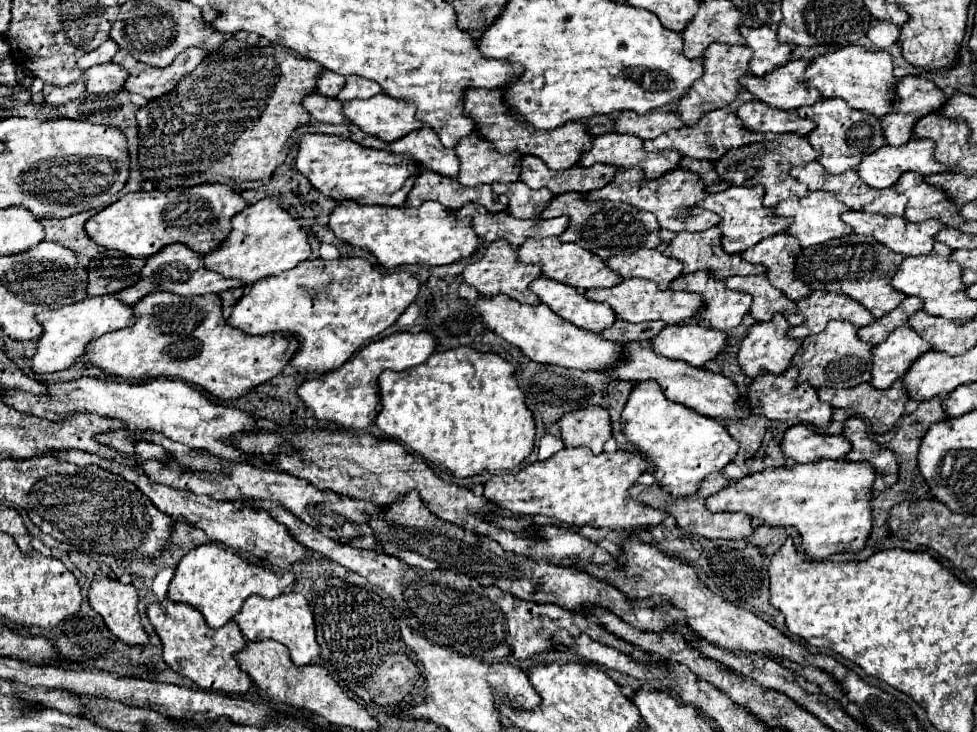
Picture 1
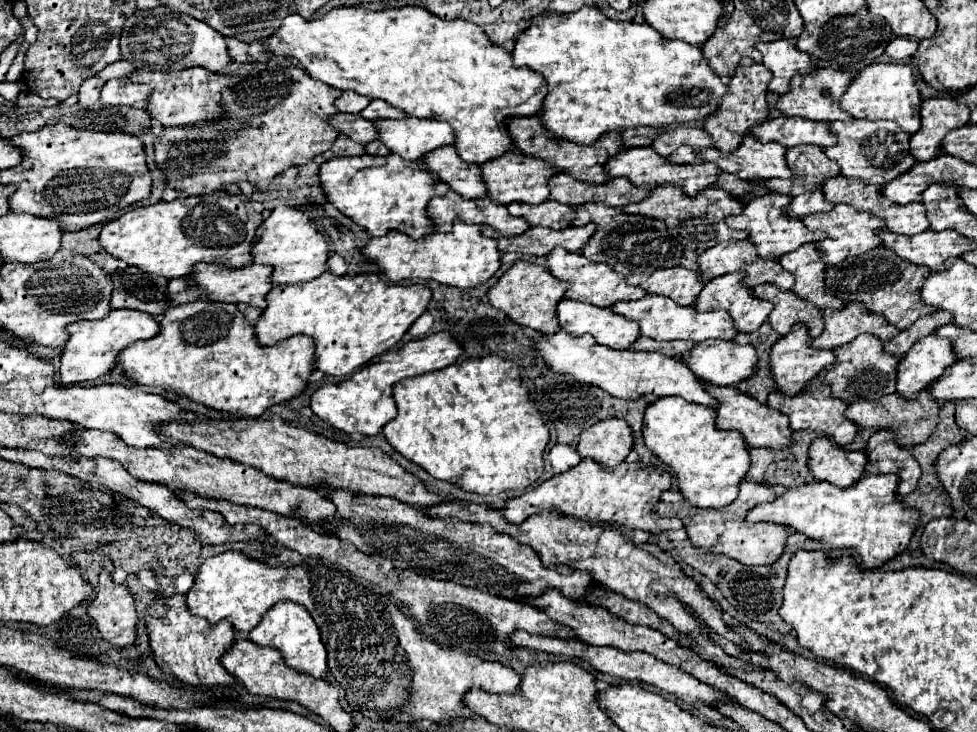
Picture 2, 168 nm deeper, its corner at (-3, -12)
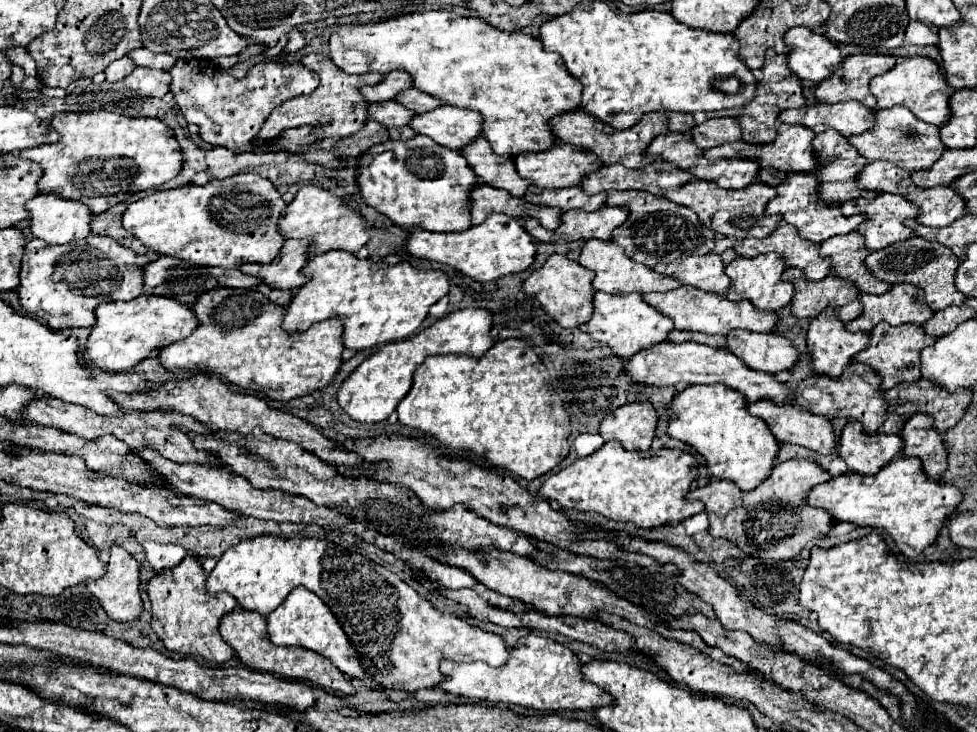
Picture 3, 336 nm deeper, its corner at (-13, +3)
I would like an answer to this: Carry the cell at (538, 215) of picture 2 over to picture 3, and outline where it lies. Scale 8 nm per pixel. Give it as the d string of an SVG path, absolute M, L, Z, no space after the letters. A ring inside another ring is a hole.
M531 185L523 197L527 203L535 205L547 205L547 207L559 207L563 213L571 209L583 209L583 211L597 211L605 205L605 193L587 195L581 187L565 187L565 189L541 189Z

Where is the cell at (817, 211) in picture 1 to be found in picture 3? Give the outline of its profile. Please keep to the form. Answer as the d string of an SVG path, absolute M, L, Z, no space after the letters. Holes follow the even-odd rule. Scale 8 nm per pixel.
M879 213L867 215L865 221L857 227L857 231L865 237L865 247L869 251L881 249L881 247L891 245L895 241L903 241L913 235L913 231L909 227L905 227L901 221L889 219Z

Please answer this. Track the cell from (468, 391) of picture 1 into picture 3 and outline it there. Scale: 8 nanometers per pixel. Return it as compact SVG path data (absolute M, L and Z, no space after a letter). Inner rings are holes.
M503 339L503 341L497 341L487 353L483 353L481 357L469 357L469 355L443 355L443 357L427 357L415 371L413 375L413 385L411 385L411 391L405 395L405 399L399 403L397 407L397 415L399 415L399 423L405 425L405 427L411 427L411 429L419 429L427 435L431 435L433 439L437 439L437 443L443 447L443 449L449 449L449 451L457 451L457 453L465 453L465 455L471 455L471 457L481 457L483 461L487 461L491 467L497 467L497 469L505 469L517 477L523 477L527 481L535 479L535 477L541 477L545 475L547 471L551 471L555 465L561 463L561 459L569 453L569 443L567 443L567 437L571 433L571 425L569 425L569 415L565 413L563 407L563 401L555 393L552 385L549 385L551 377L545 369L545 365L541 363L541 359L537 357L537 353L531 349L531 345L525 341L525 339Z

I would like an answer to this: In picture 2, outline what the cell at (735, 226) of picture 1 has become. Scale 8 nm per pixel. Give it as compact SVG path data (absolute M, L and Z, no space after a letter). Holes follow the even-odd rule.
M765 194L765 196L753 198L739 216L729 216L725 222L735 230L747 230L753 244L757 246L757 252L761 258L777 260L779 256L787 254L787 252L791 252L791 250L795 250L807 242L823 240L821 230L809 232L805 228L805 224L801 222L801 218L787 216L787 204L789 202L791 202L791 196L787 196L787 194Z

